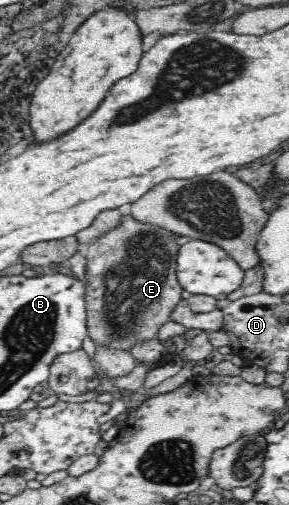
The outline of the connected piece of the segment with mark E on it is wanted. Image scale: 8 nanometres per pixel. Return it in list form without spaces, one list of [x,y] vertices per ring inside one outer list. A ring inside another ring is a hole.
[[[125,216],[123,223],[103,235],[99,240],[84,248],[86,276],[89,284],[85,290],[88,334],[95,344],[105,343],[111,347],[130,350],[140,338],[153,338],[161,324],[167,323],[170,310],[182,299],[182,288],[176,277],[176,261],[180,244],[169,239],[173,232],[141,224],[131,216]]]

